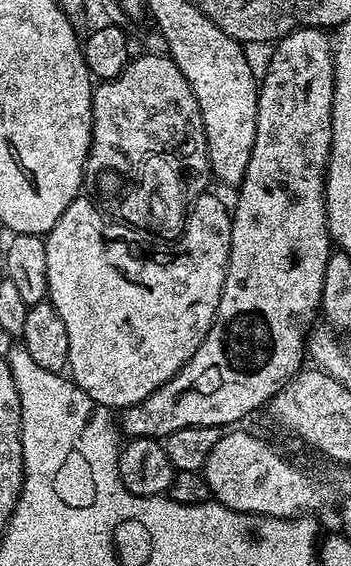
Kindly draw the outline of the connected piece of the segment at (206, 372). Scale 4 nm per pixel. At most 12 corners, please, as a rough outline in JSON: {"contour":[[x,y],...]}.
{"contour":[[334,51],[261,74],[220,307],[127,438],[234,427],[302,372],[332,252]]}

